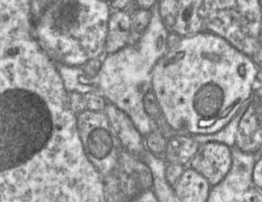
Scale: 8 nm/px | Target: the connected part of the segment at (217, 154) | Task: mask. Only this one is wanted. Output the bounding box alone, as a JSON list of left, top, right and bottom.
[186,142,231,186]

